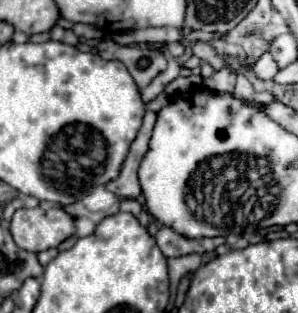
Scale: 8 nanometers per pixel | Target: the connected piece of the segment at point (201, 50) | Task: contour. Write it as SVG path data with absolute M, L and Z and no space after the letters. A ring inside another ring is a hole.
M196 42L196 44L192 44L192 52L194 52L194 56L198 56L204 64L210 64L210 66L214 68L214 72L218 72L218 70L224 66L224 62L216 56L216 52L210 48L210 44Z

